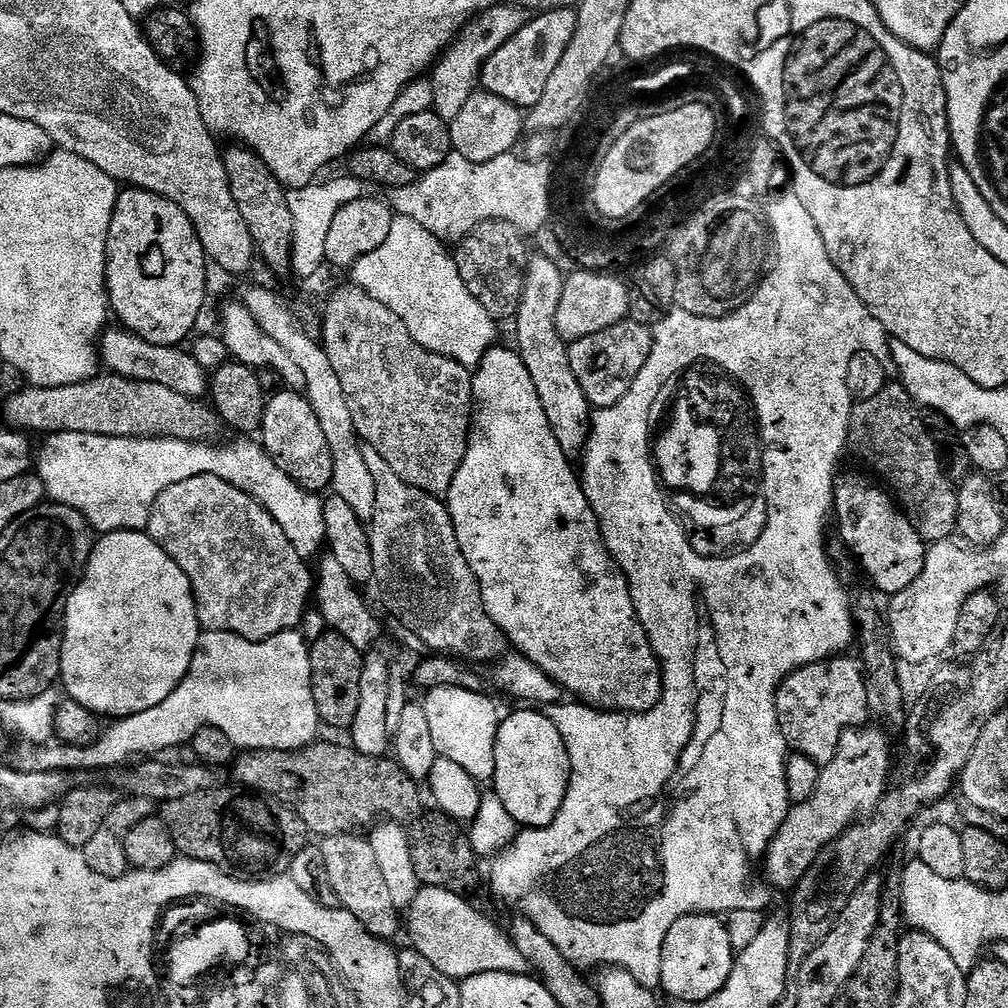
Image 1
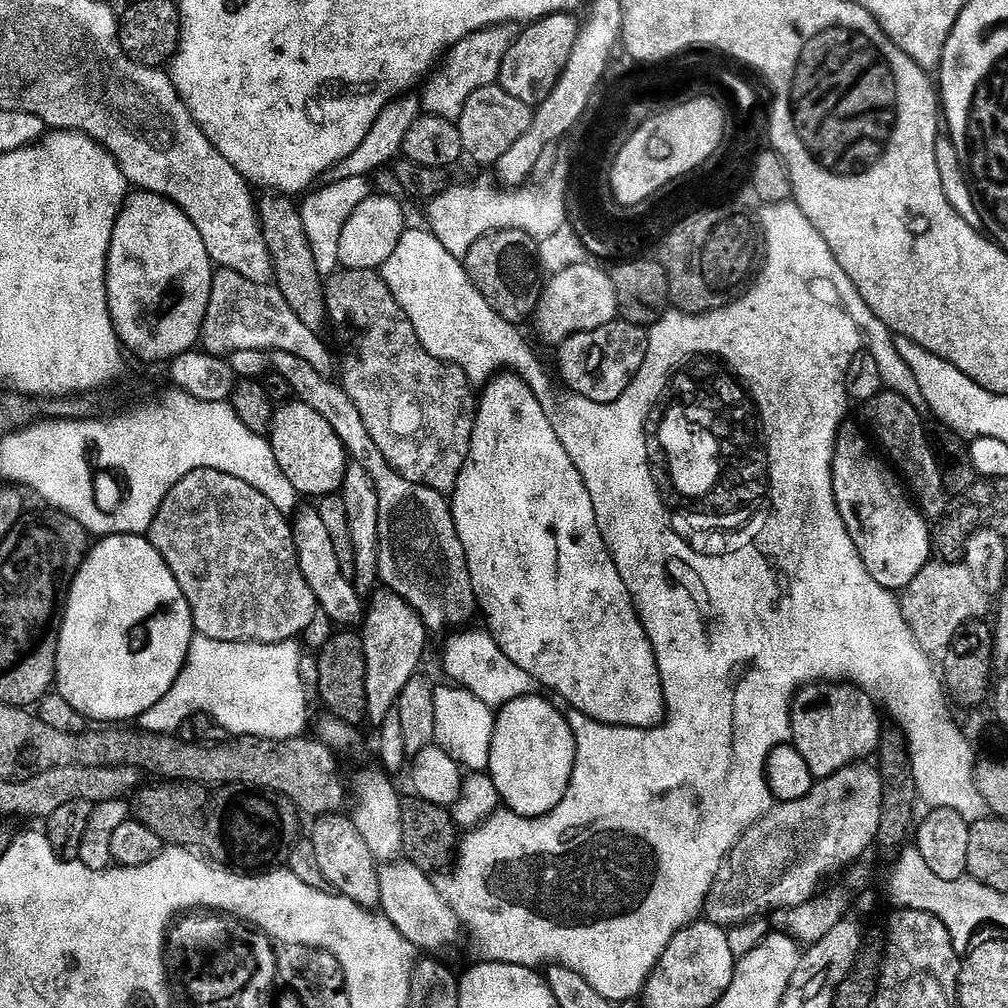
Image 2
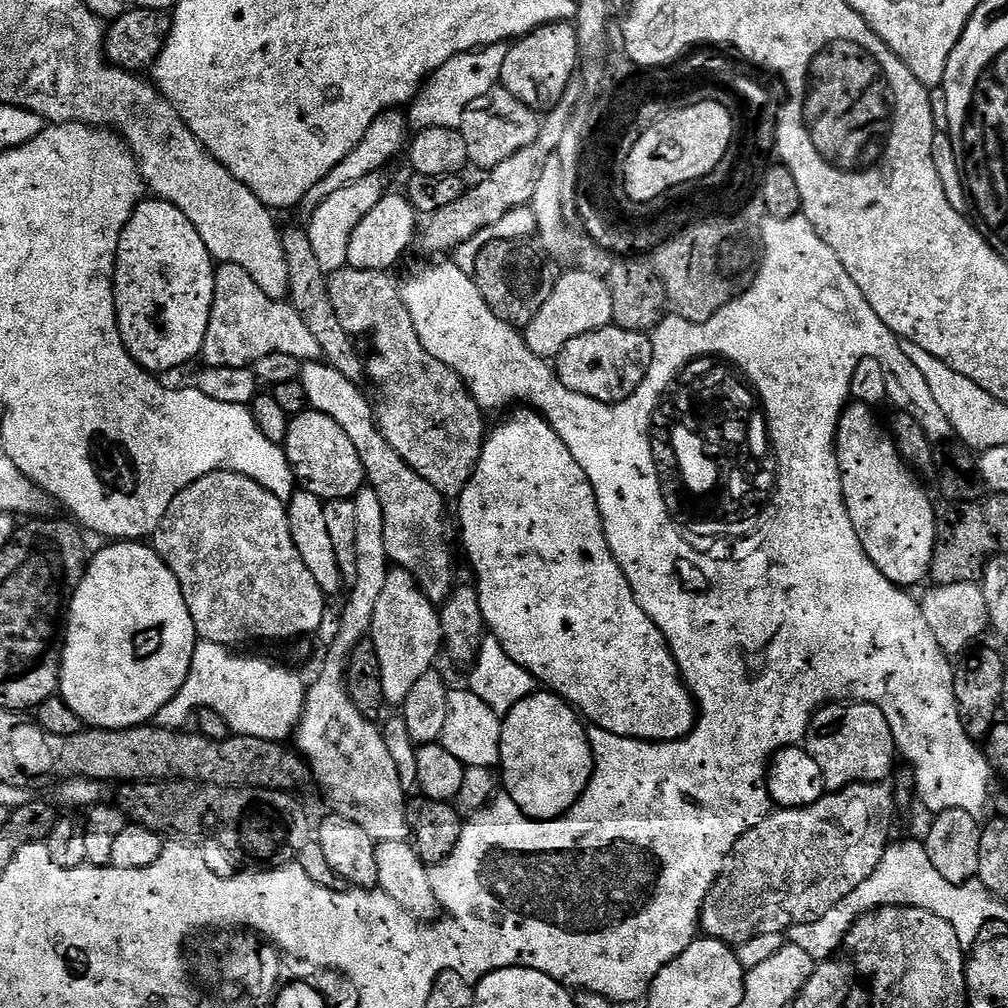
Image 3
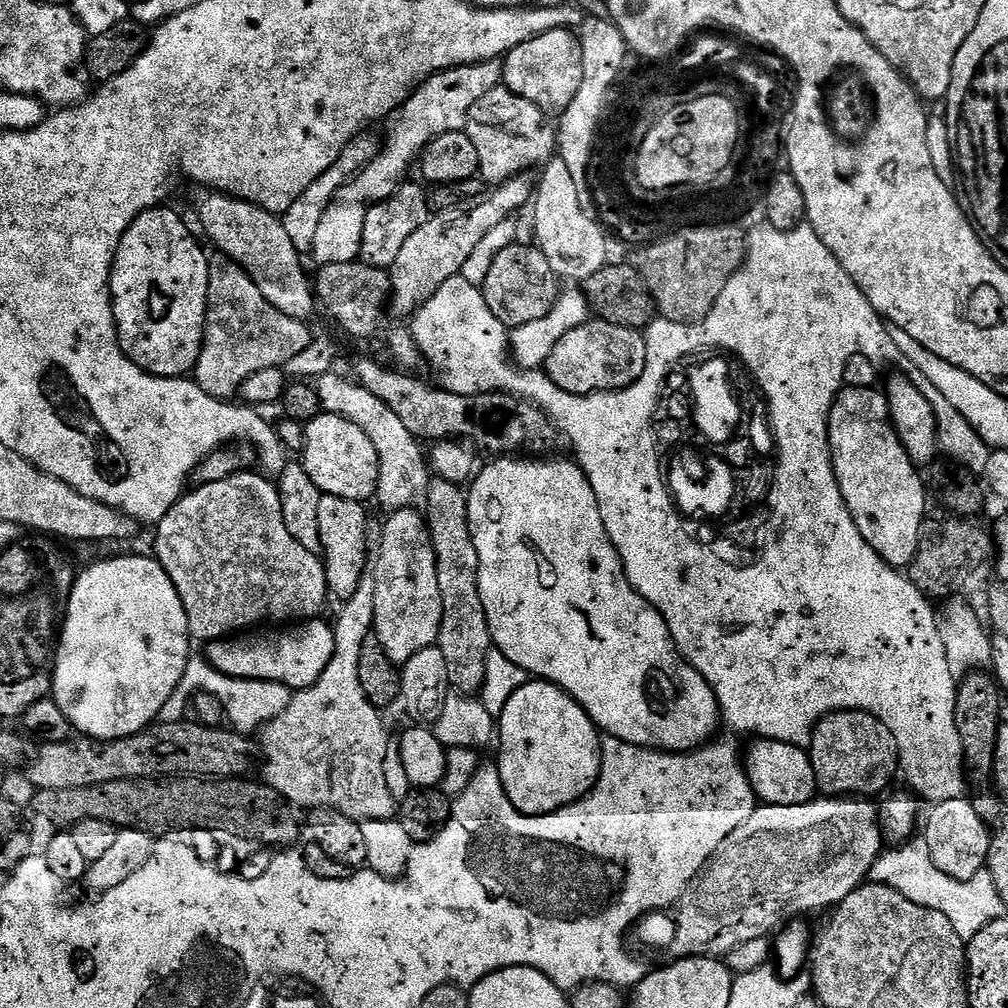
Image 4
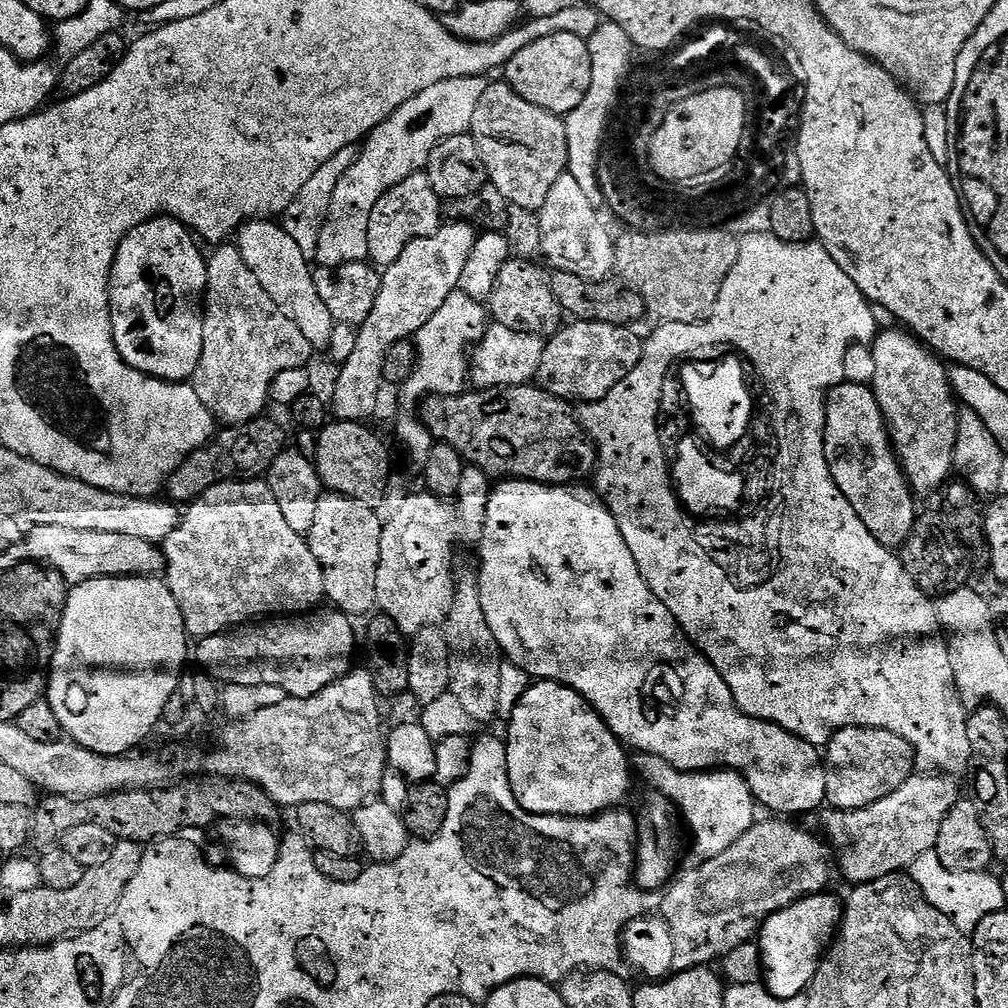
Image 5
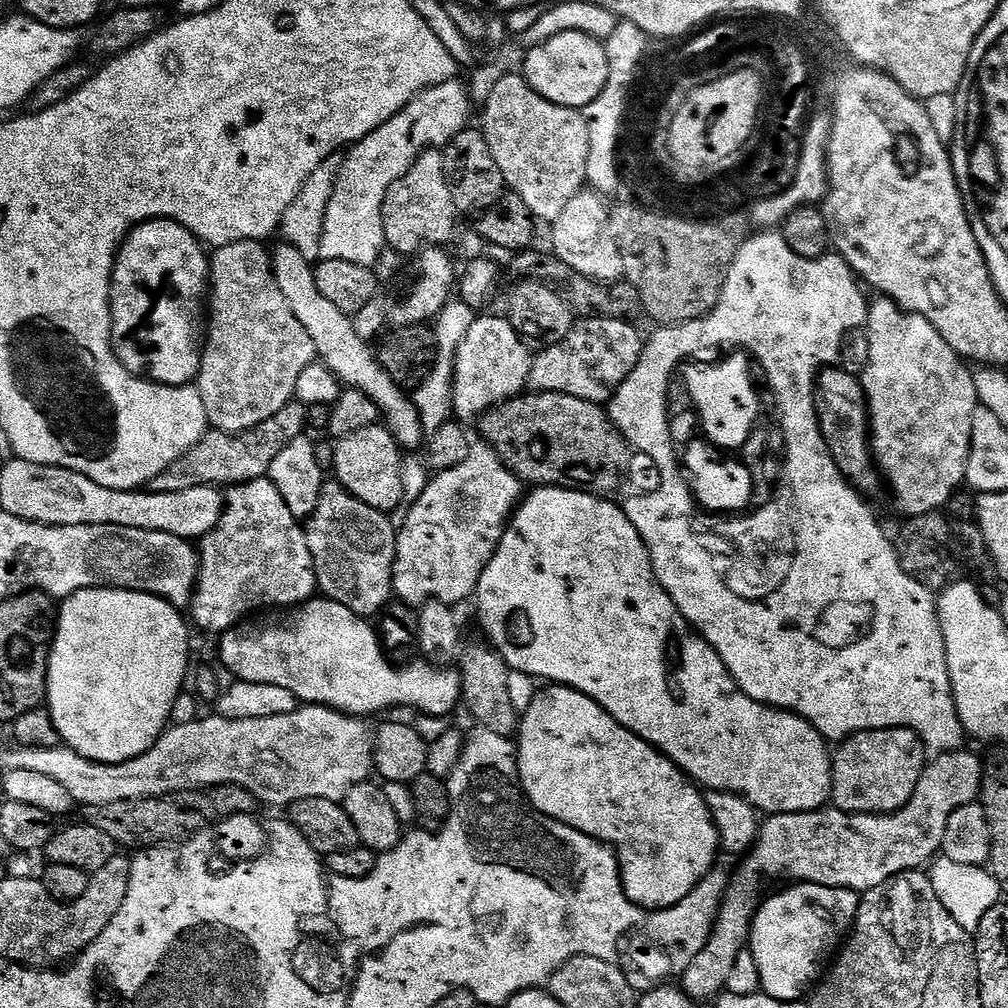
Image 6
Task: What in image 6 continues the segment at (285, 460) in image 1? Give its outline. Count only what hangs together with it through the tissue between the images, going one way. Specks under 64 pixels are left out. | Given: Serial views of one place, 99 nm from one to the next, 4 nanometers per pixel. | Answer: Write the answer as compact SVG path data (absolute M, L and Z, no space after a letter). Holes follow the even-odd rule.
M377 423L366 430L354 430L354 434L339 437L335 444L336 449L332 452L332 468L336 471L335 479L340 485L354 498L366 502L366 506L370 506L374 510L385 514L397 511L401 507L400 483L402 482L402 466L405 457L402 455L400 444L393 438L387 427Z

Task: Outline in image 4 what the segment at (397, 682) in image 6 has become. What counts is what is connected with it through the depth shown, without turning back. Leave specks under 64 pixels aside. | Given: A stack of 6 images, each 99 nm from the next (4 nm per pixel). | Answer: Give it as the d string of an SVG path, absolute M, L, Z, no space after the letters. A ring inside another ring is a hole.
M313 618L279 630L256 630L251 634L213 640L207 648L207 660L222 674L243 680L273 680L299 690L311 688L330 664L336 649L336 633L329 621L327 624L324 618Z

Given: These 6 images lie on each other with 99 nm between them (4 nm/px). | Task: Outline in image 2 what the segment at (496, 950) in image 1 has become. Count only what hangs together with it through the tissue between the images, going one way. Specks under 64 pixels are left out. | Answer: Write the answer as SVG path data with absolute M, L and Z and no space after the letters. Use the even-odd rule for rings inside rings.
M407 862L380 868L379 907L382 914L395 926L398 934L402 934L406 942L410 942L424 954L440 954L436 952L450 947L459 938L460 932L462 933L457 909L440 897L440 892L432 885L432 880L429 873Z

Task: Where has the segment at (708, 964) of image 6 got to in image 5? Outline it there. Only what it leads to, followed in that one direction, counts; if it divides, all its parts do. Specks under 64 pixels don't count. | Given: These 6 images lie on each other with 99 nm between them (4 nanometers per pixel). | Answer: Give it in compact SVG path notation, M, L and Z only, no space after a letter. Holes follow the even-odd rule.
M914 774L906 778L906 782L902 782L902 786L894 790L894 794L886 794L886 798L870 806L853 812L825 811L823 835L830 841L833 849L840 848L840 854L838 850L839 875L841 872L852 886L874 882L895 872L911 869L913 862L919 856L933 851L938 842L938 830L942 826L942 818L946 818L949 810L962 798L962 788L960 792L959 786L952 780L955 779L948 774Z

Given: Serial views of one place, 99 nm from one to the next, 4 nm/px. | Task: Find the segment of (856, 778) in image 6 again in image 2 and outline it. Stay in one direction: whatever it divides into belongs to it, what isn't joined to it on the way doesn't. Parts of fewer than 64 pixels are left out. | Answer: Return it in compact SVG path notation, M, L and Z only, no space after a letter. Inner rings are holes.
M817 682L800 689L792 700L792 747L806 758L810 774L824 780L849 765L864 762L880 747L881 713L877 701L855 684Z

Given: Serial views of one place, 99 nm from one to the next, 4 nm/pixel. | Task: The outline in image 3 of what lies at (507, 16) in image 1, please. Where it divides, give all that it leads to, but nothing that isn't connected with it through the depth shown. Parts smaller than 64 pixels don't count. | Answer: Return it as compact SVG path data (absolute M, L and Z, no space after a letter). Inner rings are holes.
M501 42L488 44L485 48L475 48L472 52L463 52L449 62L443 63L438 71L421 85L407 109L409 125L420 131L428 128L459 129L462 114L466 114L466 106L474 102L482 94L490 94L490 90L500 84L502 62L506 62L509 45ZM412 108L412 109L411 109Z

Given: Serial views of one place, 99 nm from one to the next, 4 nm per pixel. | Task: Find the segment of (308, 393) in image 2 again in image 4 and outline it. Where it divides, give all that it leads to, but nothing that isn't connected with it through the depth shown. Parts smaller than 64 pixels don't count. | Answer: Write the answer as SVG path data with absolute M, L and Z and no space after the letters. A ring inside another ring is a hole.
M333 370L317 377L314 387L323 411L338 414L354 422L354 426L358 426L358 430L362 430L366 438L370 438L370 442L374 444L374 450L378 452L378 486L375 499L380 500L381 506L388 508L389 513L423 505L428 493L430 460L425 449L424 452L420 449L423 448L421 441L414 434L410 434L410 430L406 430L406 426L395 416L394 410L390 410L390 406L382 402L382 398L374 398L374 394L357 384L355 379L347 375L339 376L338 372Z

